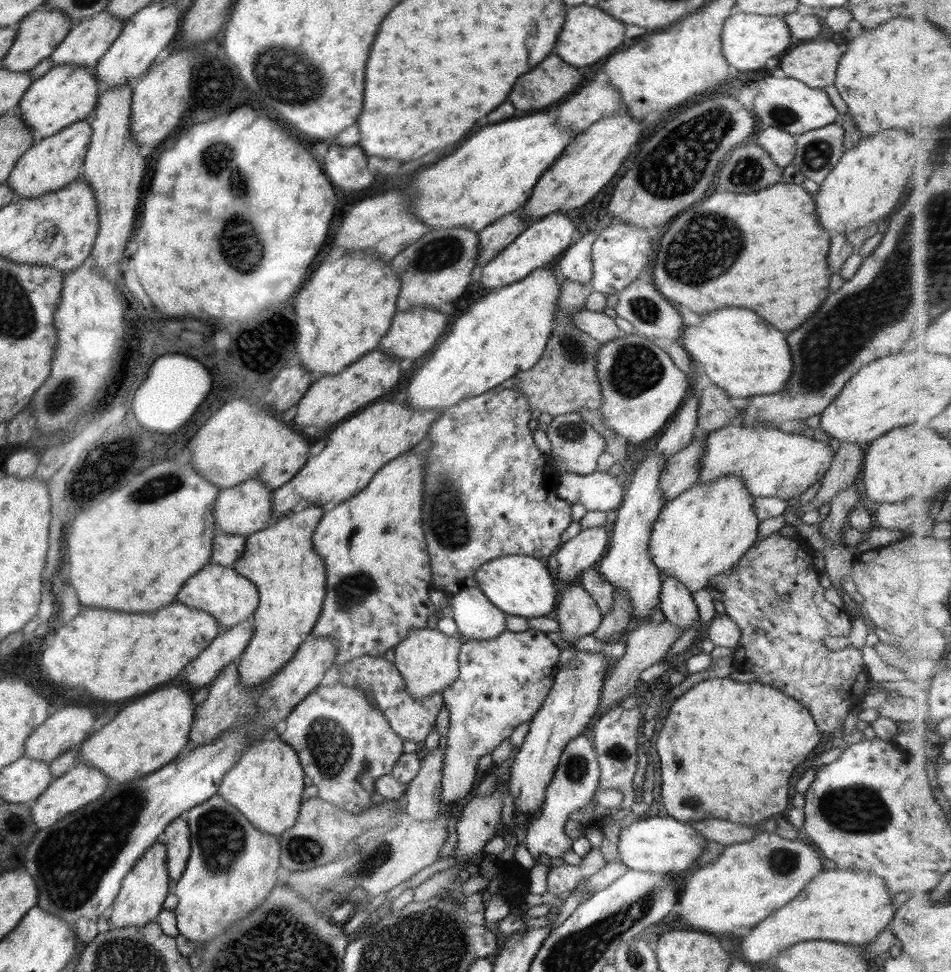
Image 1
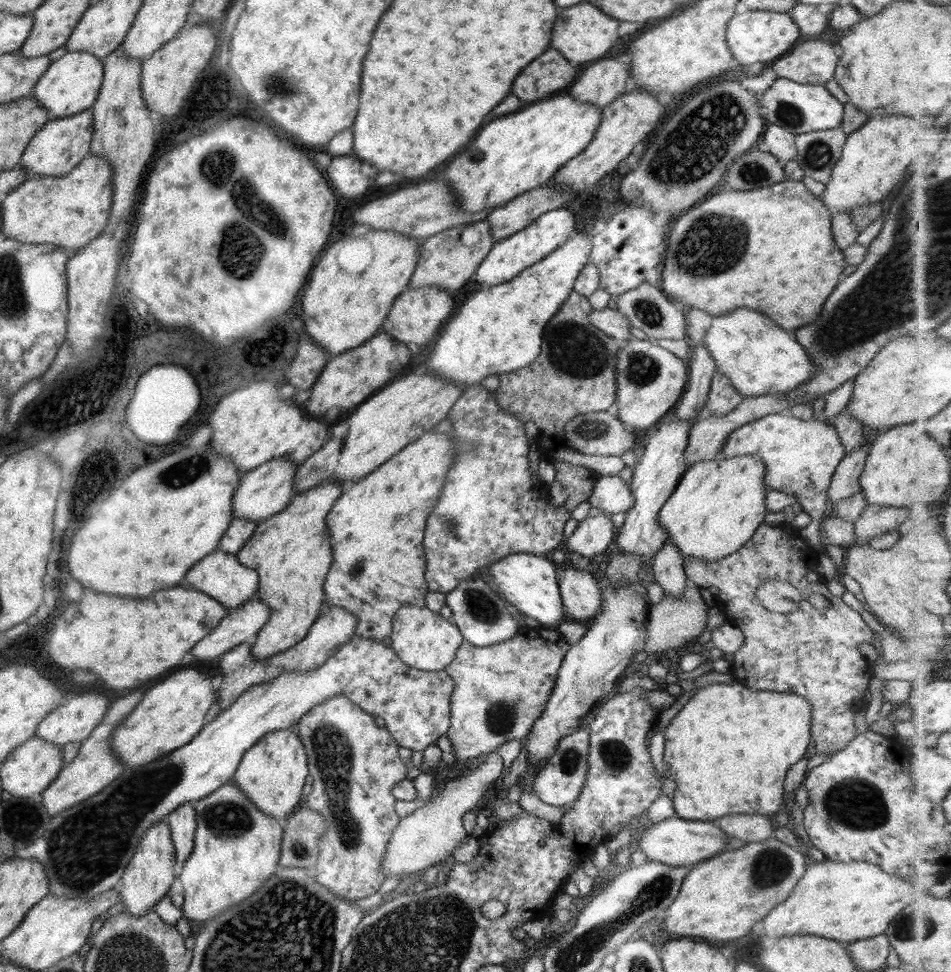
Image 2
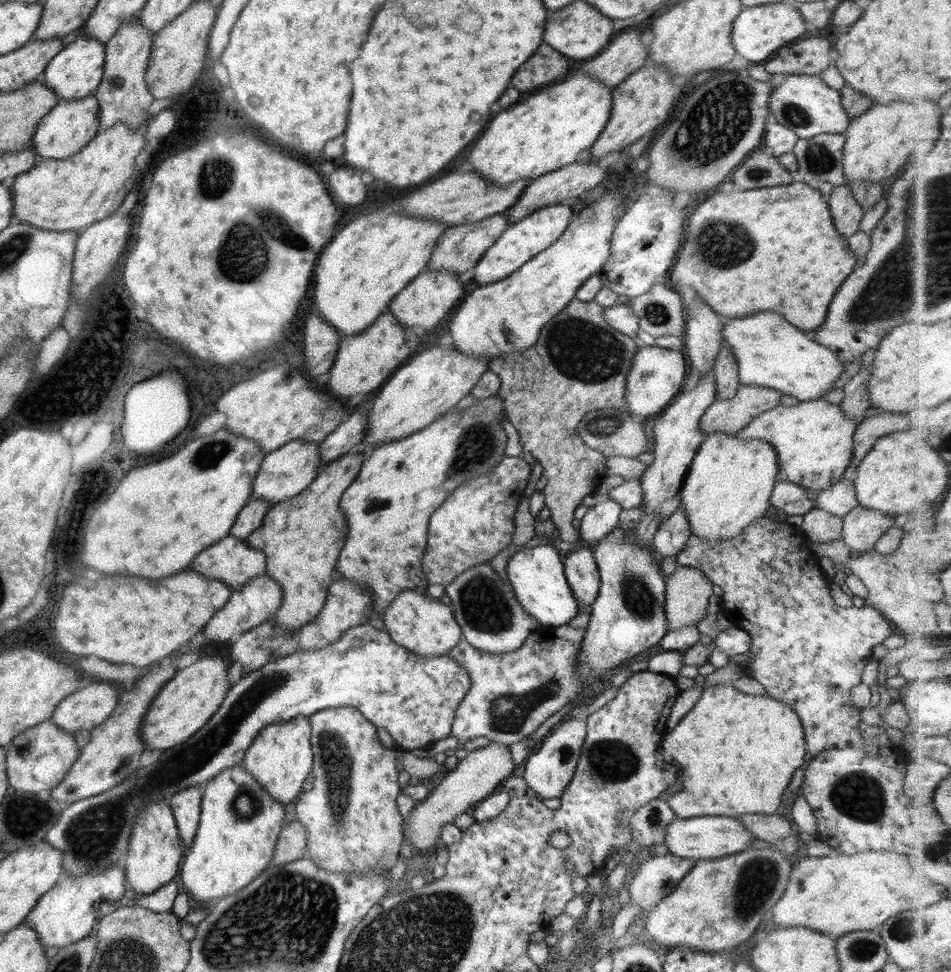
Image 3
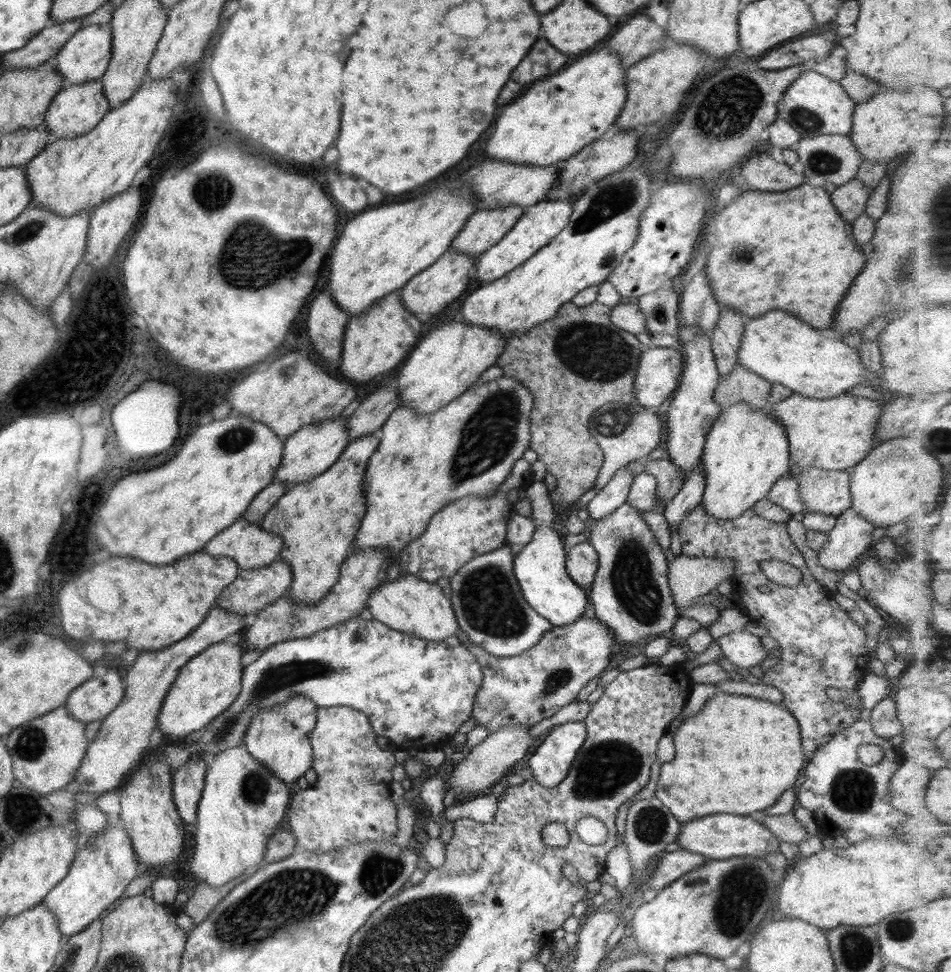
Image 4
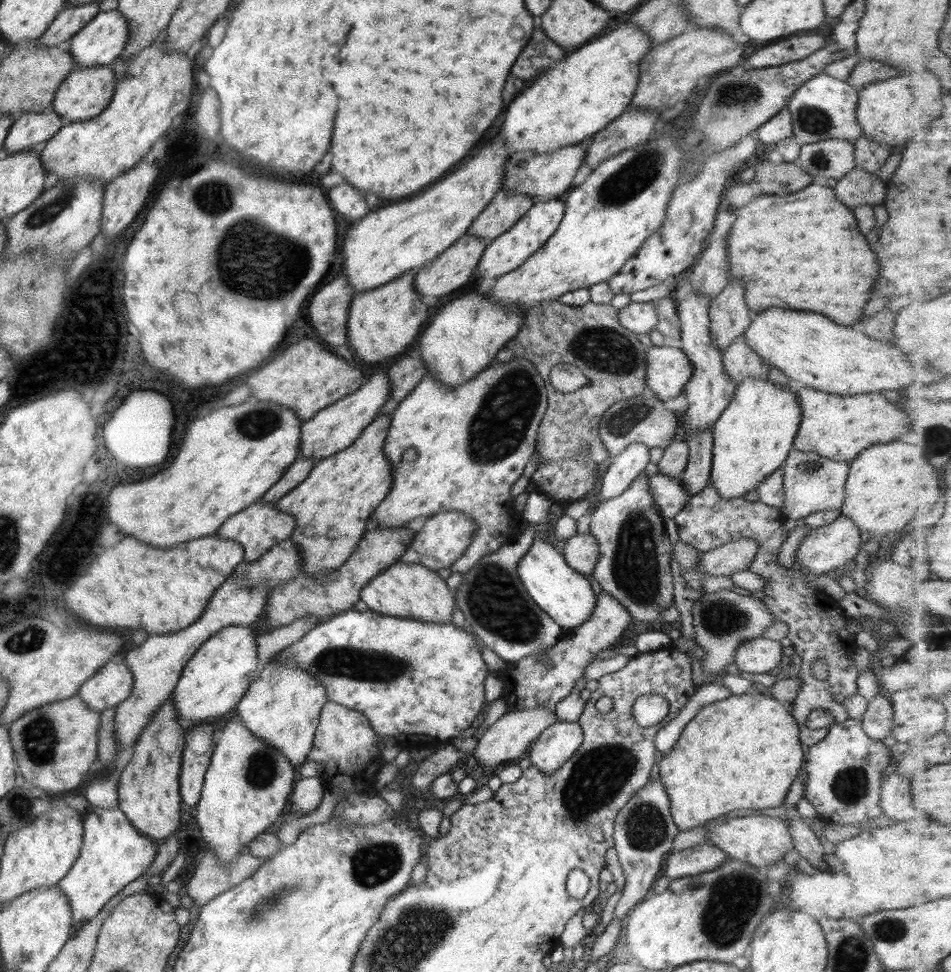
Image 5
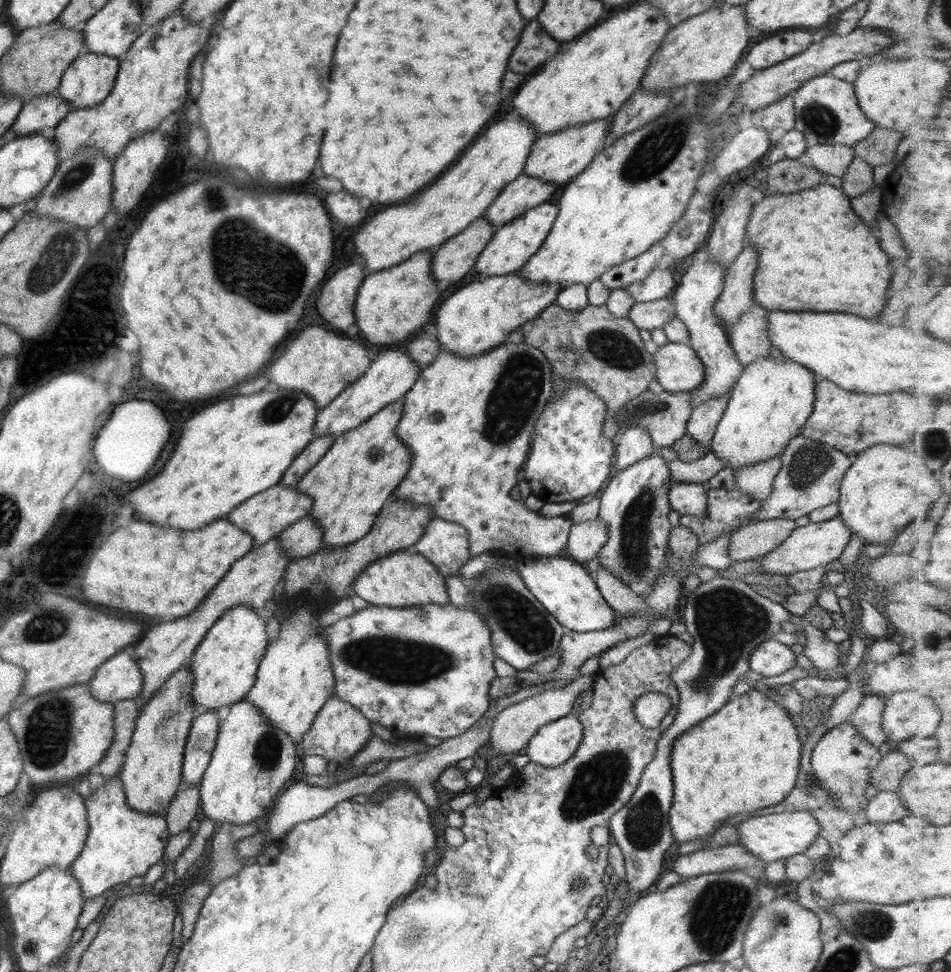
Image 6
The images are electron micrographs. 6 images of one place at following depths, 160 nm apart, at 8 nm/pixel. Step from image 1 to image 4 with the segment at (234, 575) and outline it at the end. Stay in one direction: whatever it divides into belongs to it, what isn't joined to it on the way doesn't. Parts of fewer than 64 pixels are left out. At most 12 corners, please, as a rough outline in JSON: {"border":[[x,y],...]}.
{"border":[[241,517],[203,548],[239,570],[270,565],[285,544]]}

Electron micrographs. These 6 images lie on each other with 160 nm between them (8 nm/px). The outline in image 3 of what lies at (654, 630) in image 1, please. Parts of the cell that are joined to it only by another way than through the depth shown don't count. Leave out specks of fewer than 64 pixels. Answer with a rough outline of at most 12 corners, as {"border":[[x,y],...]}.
{"border":[[676,566],[666,578],[668,631],[705,622],[712,585]]}

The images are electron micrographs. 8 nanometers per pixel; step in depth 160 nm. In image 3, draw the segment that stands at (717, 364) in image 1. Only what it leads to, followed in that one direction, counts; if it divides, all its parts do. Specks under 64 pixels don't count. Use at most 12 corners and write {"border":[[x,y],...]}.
{"border":[[780,314],[724,324],[739,382],[800,401],[844,372]]}

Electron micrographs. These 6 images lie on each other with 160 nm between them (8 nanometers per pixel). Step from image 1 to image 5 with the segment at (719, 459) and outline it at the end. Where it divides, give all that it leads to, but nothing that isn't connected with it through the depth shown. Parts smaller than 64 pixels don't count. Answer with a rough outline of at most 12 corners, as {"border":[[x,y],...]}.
{"border":[[796,382],[796,450],[852,462],[912,436],[895,396]]}

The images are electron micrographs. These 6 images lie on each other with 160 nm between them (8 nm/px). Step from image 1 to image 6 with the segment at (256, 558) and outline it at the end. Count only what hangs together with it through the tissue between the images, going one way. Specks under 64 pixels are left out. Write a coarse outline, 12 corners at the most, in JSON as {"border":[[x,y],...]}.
{"border":[[403,401],[337,436],[295,489],[323,545],[362,538],[412,466]]}

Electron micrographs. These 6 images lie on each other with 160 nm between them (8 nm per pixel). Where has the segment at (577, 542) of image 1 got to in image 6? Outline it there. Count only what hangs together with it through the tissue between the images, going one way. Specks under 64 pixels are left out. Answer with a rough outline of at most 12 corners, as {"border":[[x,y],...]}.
{"border":[[647,428],[622,429],[615,445],[616,468],[653,453]]}

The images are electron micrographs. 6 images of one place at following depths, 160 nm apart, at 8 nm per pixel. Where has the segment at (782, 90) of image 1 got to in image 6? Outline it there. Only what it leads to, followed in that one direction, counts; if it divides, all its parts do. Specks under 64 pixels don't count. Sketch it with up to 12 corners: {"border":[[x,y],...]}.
{"border":[[831,73],[792,93],[807,146],[852,147],[877,125]]}

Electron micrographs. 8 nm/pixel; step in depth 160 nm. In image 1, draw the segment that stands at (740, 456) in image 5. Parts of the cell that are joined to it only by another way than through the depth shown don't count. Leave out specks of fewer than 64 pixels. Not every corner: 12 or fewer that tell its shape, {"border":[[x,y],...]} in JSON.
{"border":[[741,476],[664,503],[649,555],[692,593],[757,542]]}

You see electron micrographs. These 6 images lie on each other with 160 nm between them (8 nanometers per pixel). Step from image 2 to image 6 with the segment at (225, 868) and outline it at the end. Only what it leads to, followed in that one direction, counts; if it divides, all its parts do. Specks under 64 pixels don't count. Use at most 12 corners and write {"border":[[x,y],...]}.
{"border":[[234,703],[199,784],[200,818],[247,825],[299,763],[288,734]]}

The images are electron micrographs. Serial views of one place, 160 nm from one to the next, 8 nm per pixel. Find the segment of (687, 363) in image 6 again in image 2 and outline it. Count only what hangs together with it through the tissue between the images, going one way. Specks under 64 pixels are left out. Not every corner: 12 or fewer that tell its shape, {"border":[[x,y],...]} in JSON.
{"border":[[654,341],[622,344],[619,420],[654,426],[676,407],[688,366]]}

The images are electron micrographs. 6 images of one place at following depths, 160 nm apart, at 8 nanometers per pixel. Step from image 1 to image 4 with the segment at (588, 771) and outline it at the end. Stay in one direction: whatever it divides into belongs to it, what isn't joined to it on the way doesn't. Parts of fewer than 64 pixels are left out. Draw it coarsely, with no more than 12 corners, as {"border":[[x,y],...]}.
{"border":[[583,722],[552,728],[528,760],[548,788],[566,778],[586,736]]}

